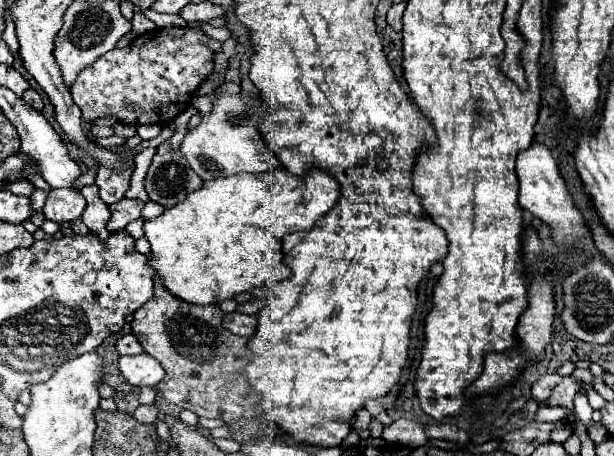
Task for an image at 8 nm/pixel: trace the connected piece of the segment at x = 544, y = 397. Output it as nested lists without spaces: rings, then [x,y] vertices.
[[[544,374],[544,376],[540,376],[532,386],[532,398],[540,406],[548,406],[548,398],[550,398],[552,390],[560,384],[560,380],[562,380],[560,374]]]

